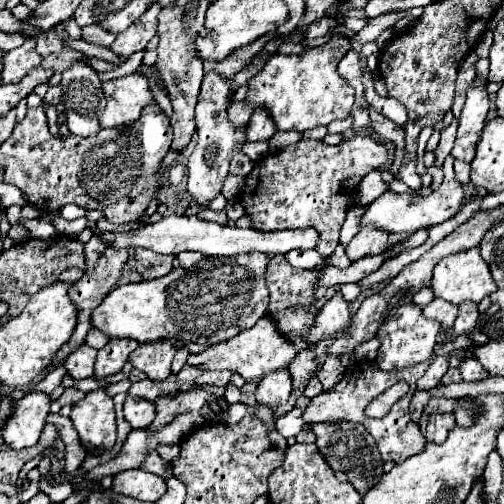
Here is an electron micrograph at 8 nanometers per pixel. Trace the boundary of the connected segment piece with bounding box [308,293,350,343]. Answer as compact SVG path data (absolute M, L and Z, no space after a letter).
M336 293L326 307L320 309L318 317L316 317L316 325L308 331L308 341L310 343L318 343L324 337L330 337L338 331L342 331L348 323L348 303L342 299L340 293Z

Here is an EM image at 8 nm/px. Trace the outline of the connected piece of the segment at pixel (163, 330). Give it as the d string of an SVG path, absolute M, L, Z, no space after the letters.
M246 253L238 257L204 257L190 269L172 269L168 275L154 281L140 281L120 285L110 291L104 301L92 313L92 325L106 333L110 339L126 337L138 343L150 343L160 339L182 339L200 345L214 345L238 335L242 329L252 327L268 309L268 287L266 287L266 265L264 253Z

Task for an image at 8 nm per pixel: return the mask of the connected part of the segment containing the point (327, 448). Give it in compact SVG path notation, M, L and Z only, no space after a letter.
M320 423L312 427L314 435L316 435L316 447L320 449L320 453L326 457L328 465L334 471L344 471L348 475L348 481L354 485L354 489L358 493L366 493L368 489L372 489L372 485L378 483L378 477L384 475L384 461L378 453L376 441L370 437L370 433L366 433L366 429L358 423Z

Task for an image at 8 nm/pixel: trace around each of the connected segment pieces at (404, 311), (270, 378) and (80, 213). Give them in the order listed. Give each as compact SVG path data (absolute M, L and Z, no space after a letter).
M404 303L398 309L390 313L390 317L380 325L376 337L380 339L380 351L378 351L378 365L384 371L398 371L404 367L412 367L422 361L430 361L434 345L436 345L436 335L440 331L438 321L426 319L422 315L422 309L414 303Z
M282 369L262 377L262 381L258 383L256 399L262 405L278 407L290 399L290 393L292 393L292 379L290 379L290 373Z
M67 204L59 211L59 215L65 220L72 221L80 217L84 217L86 210L74 204Z

